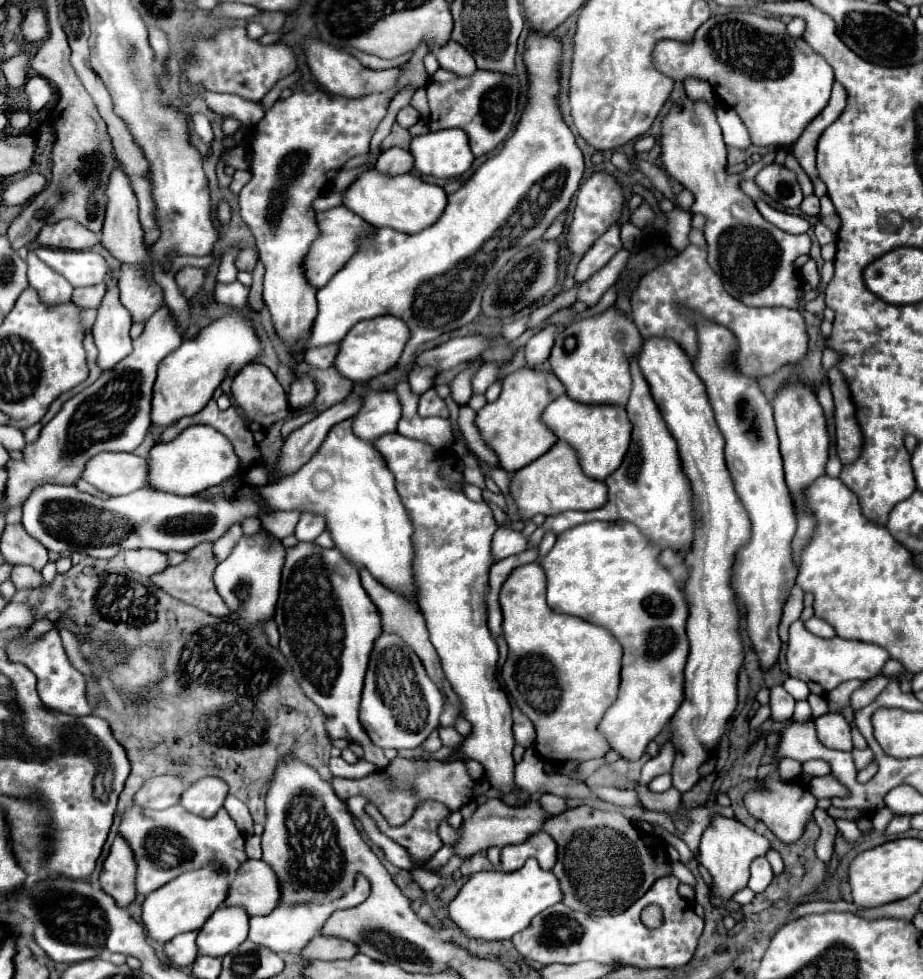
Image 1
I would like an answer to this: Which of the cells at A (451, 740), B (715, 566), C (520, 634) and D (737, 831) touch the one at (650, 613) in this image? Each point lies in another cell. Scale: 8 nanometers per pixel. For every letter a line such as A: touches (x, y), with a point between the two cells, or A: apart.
A: apart
B: touches (687, 655)
C: touches (596, 625)
D: apart

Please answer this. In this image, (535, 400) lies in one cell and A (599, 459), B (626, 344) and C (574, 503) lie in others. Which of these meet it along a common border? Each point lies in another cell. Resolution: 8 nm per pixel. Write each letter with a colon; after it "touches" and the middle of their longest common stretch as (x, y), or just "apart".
A: touches (545, 423)
B: touches (559, 380)
C: touches (534, 460)

